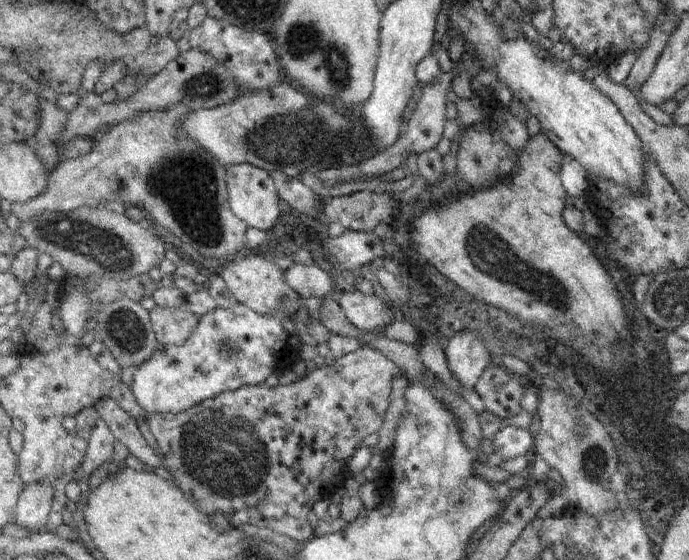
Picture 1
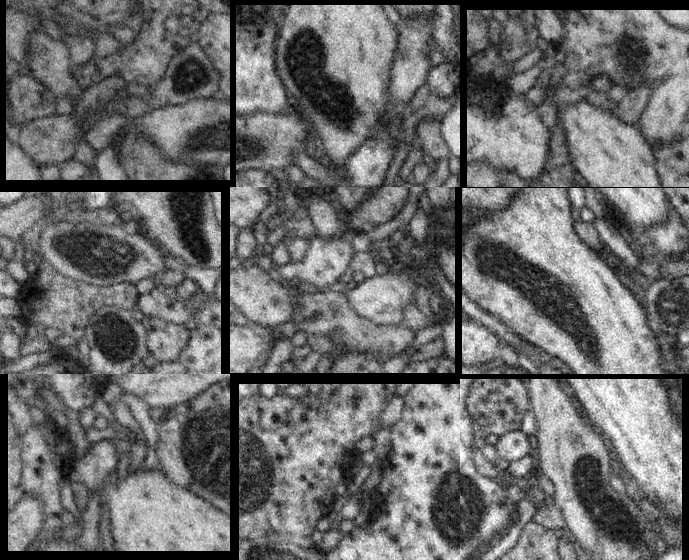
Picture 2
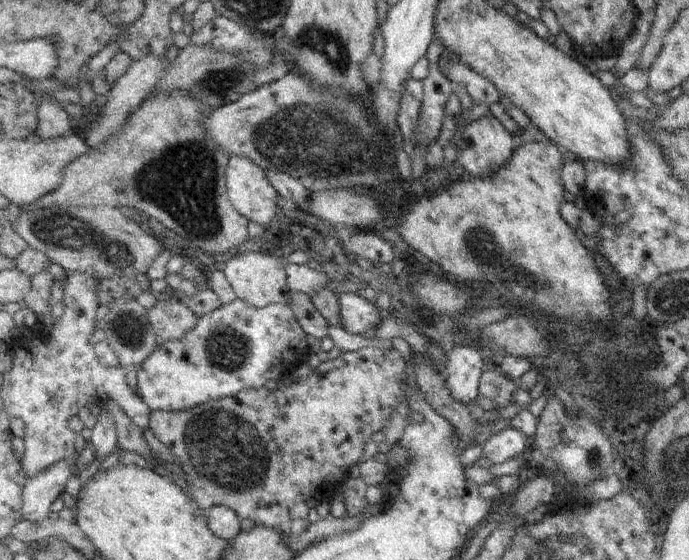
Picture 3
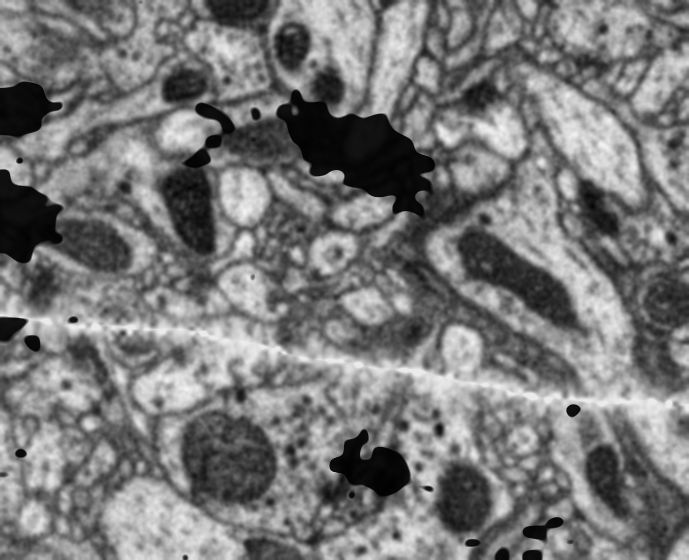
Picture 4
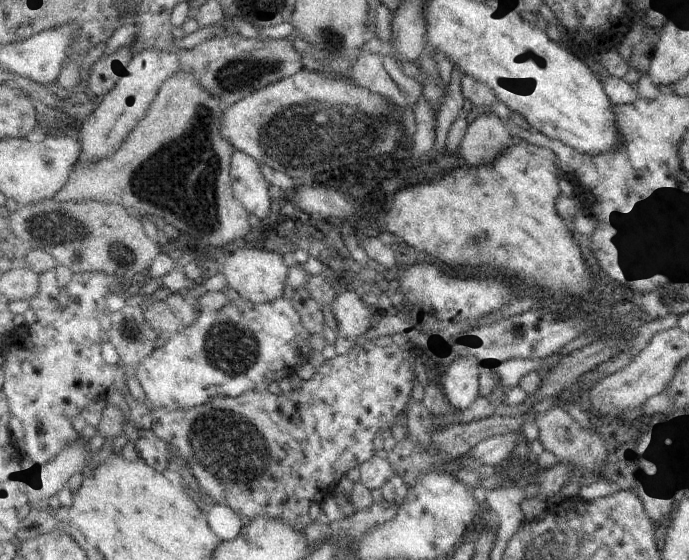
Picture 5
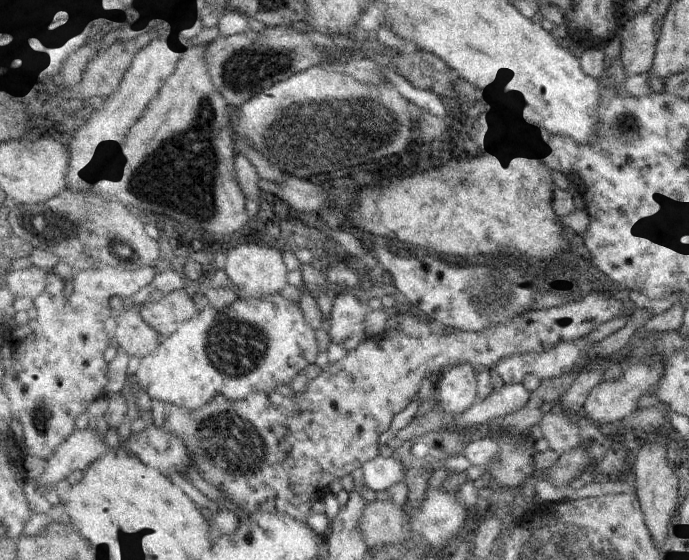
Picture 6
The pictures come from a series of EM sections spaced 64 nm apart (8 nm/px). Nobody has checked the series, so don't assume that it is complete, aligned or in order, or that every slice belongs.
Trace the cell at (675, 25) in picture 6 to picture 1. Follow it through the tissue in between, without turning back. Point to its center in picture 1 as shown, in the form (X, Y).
(687, 52)

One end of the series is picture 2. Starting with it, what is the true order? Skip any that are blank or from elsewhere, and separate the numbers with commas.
2, 4, 1, 3, 5, 6

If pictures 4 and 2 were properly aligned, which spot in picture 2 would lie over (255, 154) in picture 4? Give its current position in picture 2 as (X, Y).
(268, 159)

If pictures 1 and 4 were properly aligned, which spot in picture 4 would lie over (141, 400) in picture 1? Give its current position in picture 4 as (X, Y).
(148, 400)

